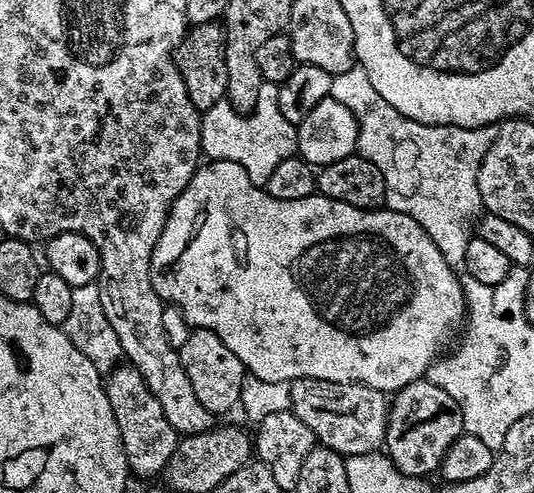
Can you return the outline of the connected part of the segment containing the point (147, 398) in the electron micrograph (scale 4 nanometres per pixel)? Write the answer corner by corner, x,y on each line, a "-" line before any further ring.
125,362
113,368
104,377
105,392
109,395
111,410
115,414
115,422
119,426
119,434
123,442
123,454
127,458
127,466
134,477
157,476
164,473
167,458
175,454
175,446
179,434
167,422
163,414
163,406
159,406
159,398
147,390
147,382
143,382
143,374
132,364

